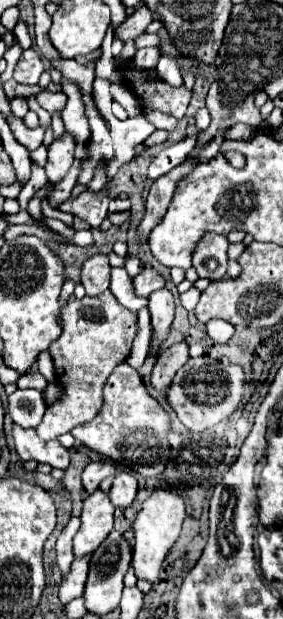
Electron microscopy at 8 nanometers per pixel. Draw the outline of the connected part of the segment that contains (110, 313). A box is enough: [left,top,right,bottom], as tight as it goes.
[36,290,138,440]

